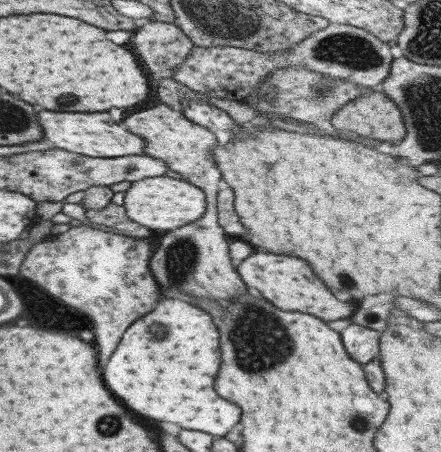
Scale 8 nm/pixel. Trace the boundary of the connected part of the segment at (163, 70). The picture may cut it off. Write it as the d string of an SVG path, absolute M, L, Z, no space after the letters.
M152 20L145 22L142 27L138 27L133 33L133 48L143 60L145 68L151 72L151 76L158 82L161 78L174 78L176 68L185 62L194 47L193 41L173 22L159 22Z

